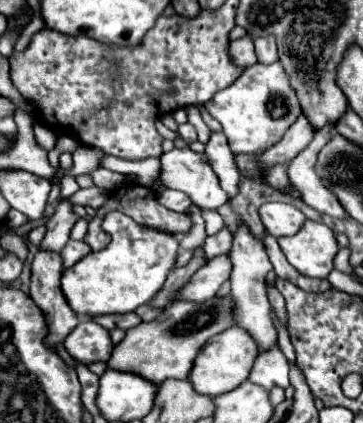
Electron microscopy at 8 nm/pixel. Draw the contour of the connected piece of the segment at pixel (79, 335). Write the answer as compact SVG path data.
M82 320L64 340L66 352L80 364L106 362L110 358L110 332L94 320Z

